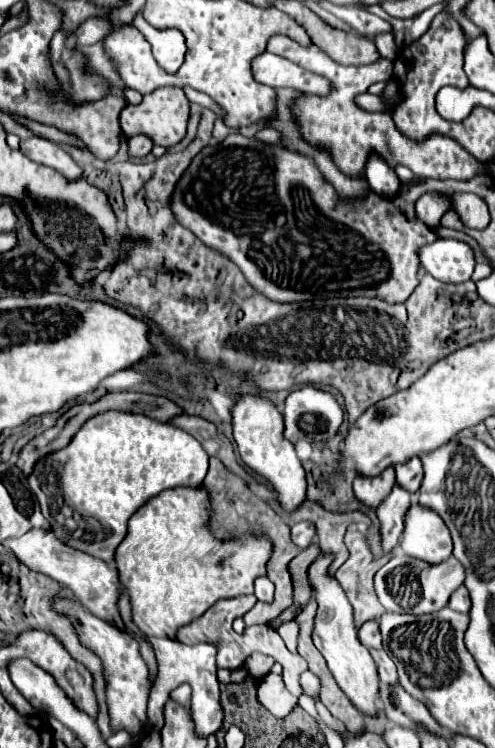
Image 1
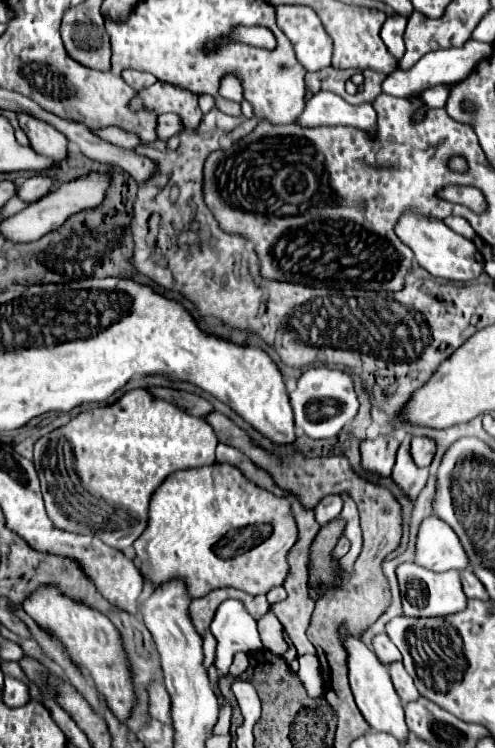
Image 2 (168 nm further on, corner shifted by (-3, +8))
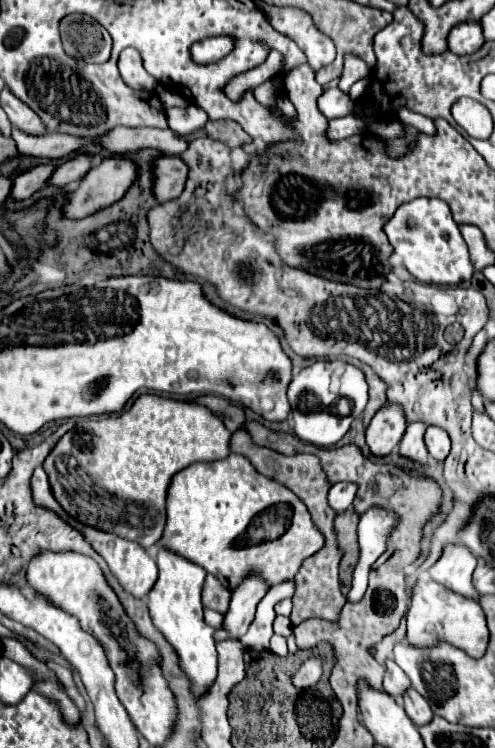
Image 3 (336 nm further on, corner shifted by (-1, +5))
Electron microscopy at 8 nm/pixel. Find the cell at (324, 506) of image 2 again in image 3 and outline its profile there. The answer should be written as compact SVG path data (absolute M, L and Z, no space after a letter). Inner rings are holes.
M337 482L329 490L329 504L335 512L345 512L355 498L357 484L355 482Z

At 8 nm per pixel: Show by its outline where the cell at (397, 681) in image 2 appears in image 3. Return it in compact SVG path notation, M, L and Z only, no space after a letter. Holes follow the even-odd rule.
M413 688L405 694L403 702L405 702L405 712L413 720L415 726L421 728L421 726L429 724L429 720L433 720L433 712L429 708L429 702L421 694L417 694Z

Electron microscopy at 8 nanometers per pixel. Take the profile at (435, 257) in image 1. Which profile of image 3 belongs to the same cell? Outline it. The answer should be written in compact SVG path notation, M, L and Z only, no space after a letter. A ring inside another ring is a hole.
M415 198L411 202L405 202L387 220L383 230L393 246L393 254L401 256L403 266L419 282L457 286L471 278L473 266L469 264L467 244L459 232L457 222L451 216L449 206L443 200Z

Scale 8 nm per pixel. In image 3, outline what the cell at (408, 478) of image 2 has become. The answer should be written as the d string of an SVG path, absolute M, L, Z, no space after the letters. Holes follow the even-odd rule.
M411 422L403 434L403 440L401 440L401 448L399 448L399 454L401 456L407 456L415 462L421 462L421 464L427 464L427 458L429 458L429 452L427 452L427 446L425 446L425 430L427 426L423 422Z

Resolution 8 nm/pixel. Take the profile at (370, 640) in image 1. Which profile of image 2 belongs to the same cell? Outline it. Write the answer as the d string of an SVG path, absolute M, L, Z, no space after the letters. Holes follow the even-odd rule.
M379 633L379 635L373 637L373 651L385 665L389 665L391 661L399 659L399 649L391 643L387 633Z

